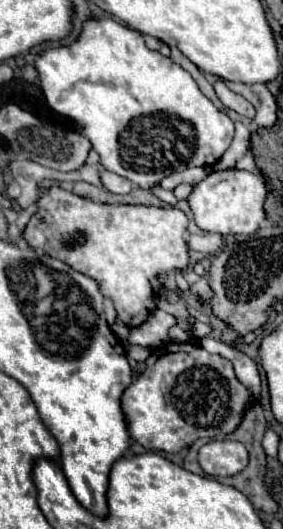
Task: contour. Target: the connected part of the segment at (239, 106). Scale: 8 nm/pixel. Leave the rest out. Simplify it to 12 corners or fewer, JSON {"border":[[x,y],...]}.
{"border":[[222,79],[214,83],[224,107],[252,119],[252,107],[242,95],[230,91]]}

